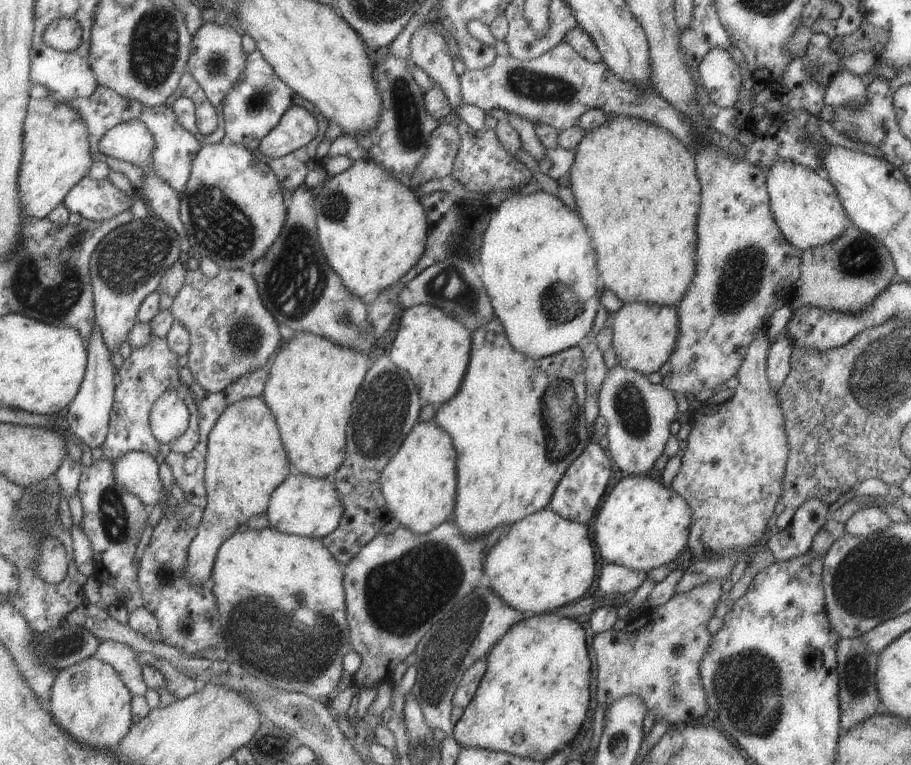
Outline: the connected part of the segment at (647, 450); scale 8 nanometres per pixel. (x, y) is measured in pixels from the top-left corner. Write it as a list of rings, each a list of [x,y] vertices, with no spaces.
[[[618,365],[609,370],[597,399],[599,414],[608,423],[607,451],[611,460],[625,476],[646,475],[664,452],[664,445],[672,434],[670,424],[678,418],[679,406],[674,393],[662,383],[653,383],[647,375]]]

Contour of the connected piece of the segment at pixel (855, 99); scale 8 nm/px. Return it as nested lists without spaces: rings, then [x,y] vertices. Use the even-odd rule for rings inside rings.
[[[838,71],[826,85],[823,102],[837,107],[848,103],[863,103],[867,99],[867,87],[860,75],[848,71]]]

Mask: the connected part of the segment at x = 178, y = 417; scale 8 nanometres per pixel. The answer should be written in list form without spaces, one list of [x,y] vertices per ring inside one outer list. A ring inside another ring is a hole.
[[[168,389],[156,400],[150,411],[153,435],[160,443],[180,438],[188,430],[190,413],[186,403],[174,389]]]

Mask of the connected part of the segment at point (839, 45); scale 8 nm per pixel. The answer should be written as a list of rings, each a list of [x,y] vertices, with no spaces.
[[[864,19],[860,28],[851,35],[831,39],[831,48],[840,58],[860,52],[860,50],[873,51],[878,58],[888,42],[889,36],[888,29],[873,25],[868,19]]]

